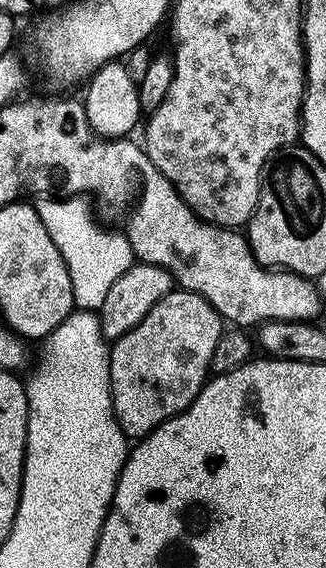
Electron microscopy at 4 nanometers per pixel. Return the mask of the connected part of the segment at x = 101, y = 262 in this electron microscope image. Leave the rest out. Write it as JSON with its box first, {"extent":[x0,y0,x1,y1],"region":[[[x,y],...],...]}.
{"extent":[39,198,135,309],"region":[[[46,198],[42,203],[45,204],[39,207],[41,220],[69,270],[74,304],[81,309],[100,309],[111,285],[115,285],[115,281],[119,281],[119,277],[123,277],[135,262],[131,245],[120,230],[106,229],[96,222],[69,223],[69,215],[61,204],[64,202],[56,198]]]}

